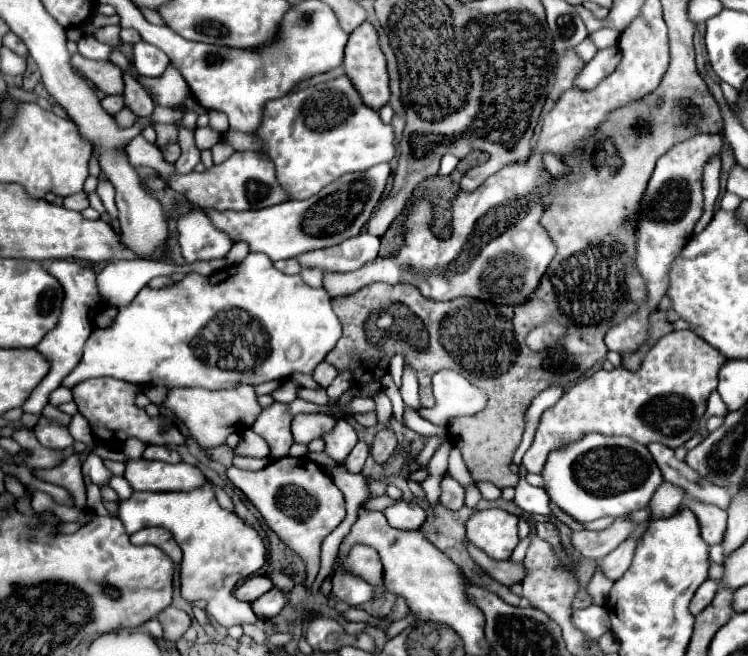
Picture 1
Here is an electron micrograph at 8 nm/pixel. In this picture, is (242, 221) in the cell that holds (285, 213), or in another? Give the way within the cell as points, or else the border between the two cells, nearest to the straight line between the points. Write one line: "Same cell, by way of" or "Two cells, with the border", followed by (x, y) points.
Same cell, by way of (263, 215)

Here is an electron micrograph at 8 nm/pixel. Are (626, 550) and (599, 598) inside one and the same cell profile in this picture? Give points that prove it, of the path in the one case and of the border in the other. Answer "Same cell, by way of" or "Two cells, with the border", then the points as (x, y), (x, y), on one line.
Two cells, with the border (599, 567), (604, 571), (605, 577), (608, 577), (610, 578), (610, 580), (615, 581)

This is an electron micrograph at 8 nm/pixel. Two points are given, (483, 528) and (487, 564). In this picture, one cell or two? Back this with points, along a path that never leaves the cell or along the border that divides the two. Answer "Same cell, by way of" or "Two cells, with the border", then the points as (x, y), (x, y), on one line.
Two cells, with the border (469, 543), (472, 543), (473, 547), (476, 547), (479, 551), (485, 552), (485, 555), (488, 555), (492, 560), (506, 561), (511, 559)

